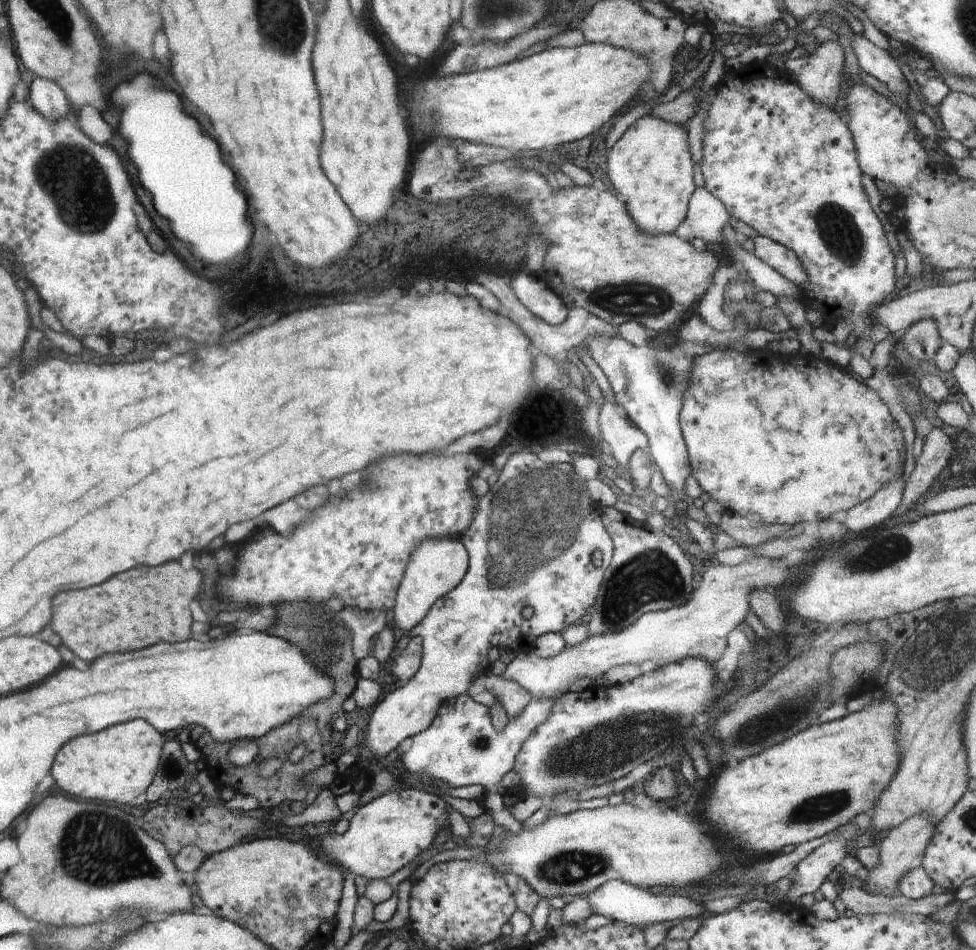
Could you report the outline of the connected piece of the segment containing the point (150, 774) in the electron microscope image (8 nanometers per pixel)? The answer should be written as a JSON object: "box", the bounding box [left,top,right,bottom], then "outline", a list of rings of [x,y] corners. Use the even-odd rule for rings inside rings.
{"box":[52,719,164,804],"outline":[[[142,719],[105,728],[100,734],[72,739],[58,752],[52,768],[56,791],[79,800],[130,804],[136,796],[147,792],[152,784],[164,743],[162,733]]]}

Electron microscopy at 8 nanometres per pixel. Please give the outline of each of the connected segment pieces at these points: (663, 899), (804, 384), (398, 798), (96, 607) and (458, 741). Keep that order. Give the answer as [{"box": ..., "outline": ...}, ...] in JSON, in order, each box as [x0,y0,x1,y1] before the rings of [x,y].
[{"box":[587,881,707,928],"outline":[[[606,881],[602,886],[593,890],[587,897],[595,914],[602,914],[613,921],[625,922],[626,924],[645,928],[647,925],[656,923],[674,922],[706,916],[707,911],[703,902],[696,902],[686,896],[675,896],[671,893],[655,892],[631,885],[624,881]]]},{"box":[679,348,906,526],"outline":[[[718,348],[712,349],[710,352],[707,352],[703,355],[696,355],[693,358],[693,367],[691,372],[691,384],[690,388],[685,392],[683,398],[683,407],[681,408],[679,414],[680,426],[682,429],[682,434],[687,446],[687,451],[689,454],[689,461],[691,466],[691,475],[696,479],[696,482],[701,486],[703,492],[707,492],[709,497],[713,500],[720,502],[725,508],[726,511],[732,513],[733,515],[740,515],[741,517],[749,518],[752,522],[755,523],[764,523],[765,525],[769,524],[781,524],[786,526],[792,526],[794,524],[804,524],[805,522],[820,522],[826,519],[830,519],[830,516],[834,512],[839,510],[849,511],[852,507],[855,507],[857,504],[864,502],[867,498],[870,498],[875,492],[878,492],[883,486],[890,484],[892,481],[895,481],[898,477],[901,476],[904,468],[905,454],[906,454],[906,445],[904,443],[904,437],[902,435],[902,429],[898,426],[898,423],[892,416],[892,413],[889,411],[889,408],[882,402],[882,399],[878,396],[876,391],[869,389],[866,384],[858,382],[852,374],[848,374],[844,369],[841,369],[839,366],[836,366],[834,363],[828,362],[821,356],[810,356],[806,354],[798,353],[795,357],[783,357],[782,355],[774,354],[774,352],[768,352],[764,348],[758,348],[757,350],[747,350],[747,352],[739,352],[730,348]]]},{"box":[320,788,452,880],"outline":[[[411,788],[394,789],[359,806],[345,834],[329,832],[333,835],[320,838],[320,849],[332,863],[346,868],[355,876],[366,876],[370,880],[385,879],[426,851],[442,828],[451,828],[449,809],[452,808],[440,794]]]},{"box":[52,562,200,664],"outline":[[[168,562],[156,568],[138,566],[104,584],[86,590],[60,592],[60,596],[52,600],[53,629],[64,640],[64,646],[86,664],[92,664],[112,648],[118,652],[140,650],[156,644],[158,638],[166,642],[182,642],[190,634],[192,620],[188,604],[192,596],[198,594],[200,580],[198,570],[184,570],[178,562]]]},{"box":[400,695,554,807],"outline":[[[458,695],[455,699],[445,700],[440,705],[437,715],[430,726],[421,733],[412,737],[410,748],[400,756],[400,762],[404,770],[409,774],[422,777],[428,781],[431,778],[448,783],[449,787],[460,787],[469,784],[480,784],[492,798],[492,806],[499,807],[501,797],[509,790],[502,786],[502,778],[507,772],[513,770],[513,766],[520,752],[522,743],[536,730],[537,726],[545,723],[553,713],[554,700],[551,698],[533,698],[522,711],[522,714],[510,721],[502,732],[497,731],[491,721],[491,714],[486,705],[476,702],[471,696]]]}]

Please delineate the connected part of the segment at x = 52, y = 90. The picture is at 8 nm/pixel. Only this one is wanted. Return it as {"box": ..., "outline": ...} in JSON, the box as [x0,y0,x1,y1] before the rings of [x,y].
{"box":[28,77,70,121],"outline":[[[34,77],[28,98],[33,108],[51,121],[66,117],[70,106],[60,86],[45,78]]]}

